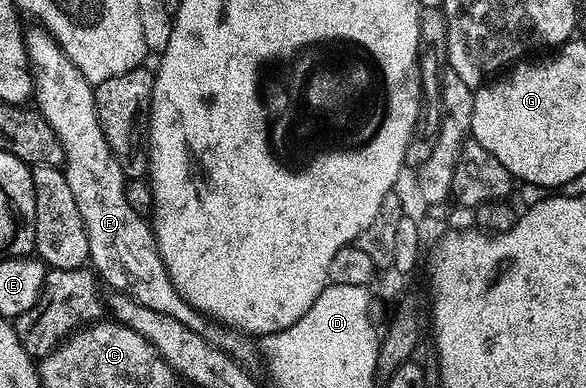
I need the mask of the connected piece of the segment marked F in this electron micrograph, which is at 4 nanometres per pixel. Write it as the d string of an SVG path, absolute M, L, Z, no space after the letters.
M26 27L24 34L29 68L33 71L35 108L49 123L51 130L55 130L63 146L63 171L67 186L71 186L71 194L75 194L75 206L79 206L83 226L87 230L92 271L106 285L109 283L116 293L130 296L149 310L159 310L159 314L171 314L171 318L183 322L183 326L191 326L195 334L207 338L207 342L226 352L238 363L252 365L252 360L259 356L254 337L226 328L216 320L204 316L202 312L192 308L173 285L167 266L163 264L163 258L157 249L157 239L153 237L150 221L135 214L135 210L131 210L131 206L127 204L127 177L99 126L93 97L94 85L89 84L83 74L79 74L75 62L67 58L65 51L57 45L57 40L46 28L32 27Z

